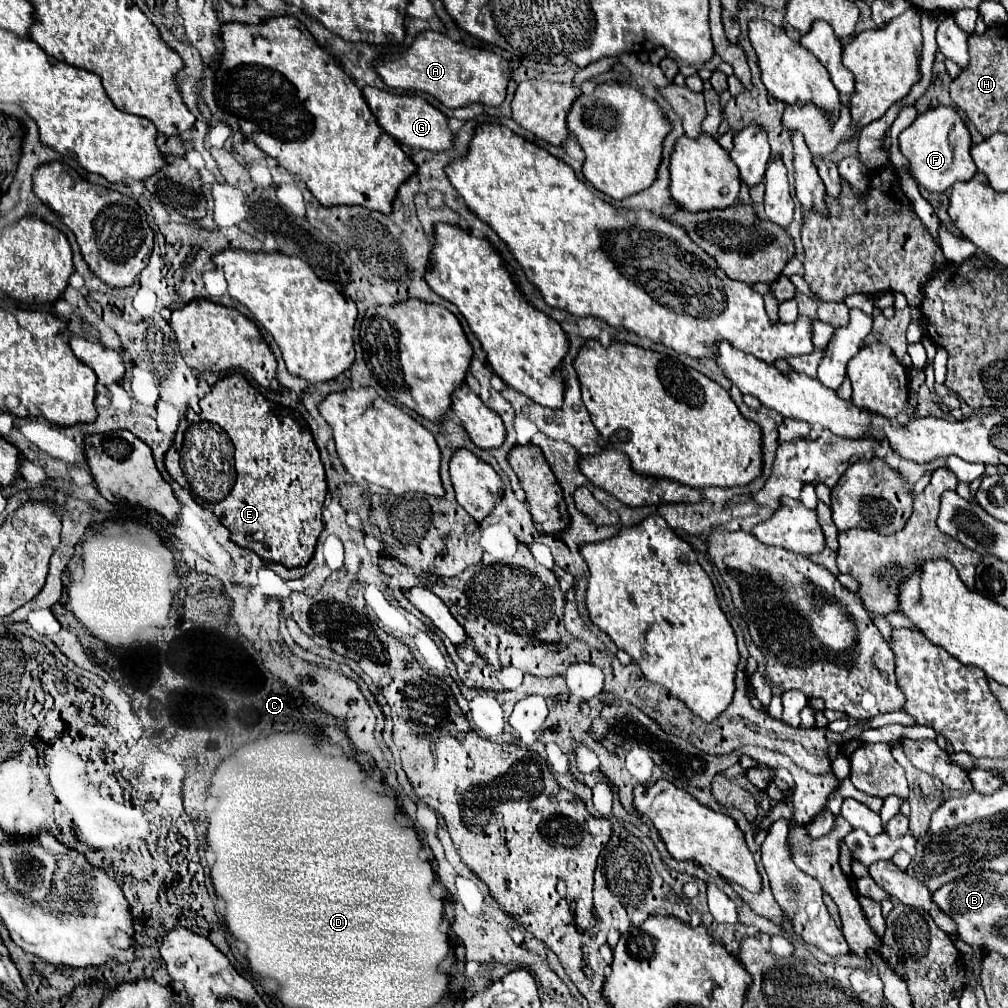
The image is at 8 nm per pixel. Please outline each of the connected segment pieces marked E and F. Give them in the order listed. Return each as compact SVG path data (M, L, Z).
M240 373L220 379L212 387L212 391L204 399L200 399L198 407L200 407L198 413L188 411L186 419L190 423L194 421L216 423L222 427L222 431L226 431L232 437L232 443L234 443L236 483L226 495L226 499L212 503L208 509L222 521L222 525L230 529L232 541L236 545L252 549L264 561L280 563L288 569L304 567L312 559L316 541L324 529L320 517L322 517L322 505L326 499L326 475L308 423L302 419L302 415L298 423L292 411L268 401Z
M936 107L920 113L918 119L900 133L900 153L908 159L908 171L914 181L930 191L944 193L956 181L970 181L976 175L976 165L970 157L970 133L954 107Z

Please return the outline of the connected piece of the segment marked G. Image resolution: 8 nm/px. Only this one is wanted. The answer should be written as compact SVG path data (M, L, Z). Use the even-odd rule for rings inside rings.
M364 87L362 89L364 99L372 111L372 115L378 119L378 125L398 143L406 145L408 151L428 149L428 151L444 151L450 149L454 135L450 133L446 125L446 115L440 113L436 107L432 107L428 101L424 101L418 95L396 95L388 93L376 87Z

